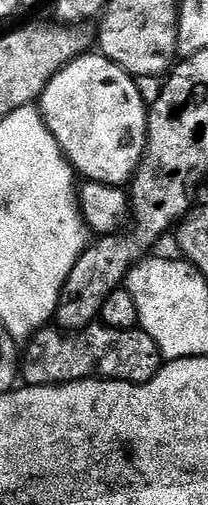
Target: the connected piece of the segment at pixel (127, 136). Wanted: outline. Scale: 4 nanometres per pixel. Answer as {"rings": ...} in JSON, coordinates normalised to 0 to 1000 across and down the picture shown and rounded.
{"rings":[[[442,101],[361,113],[212,172],[192,194],[192,230],[221,257],[260,269],[298,309],[337,323],[337,333],[380,352],[462,364],[601,368],[639,352],[663,333],[702,267],[707,202],[683,202],[668,162],[577,133],[548,129],[481,103]]]}

